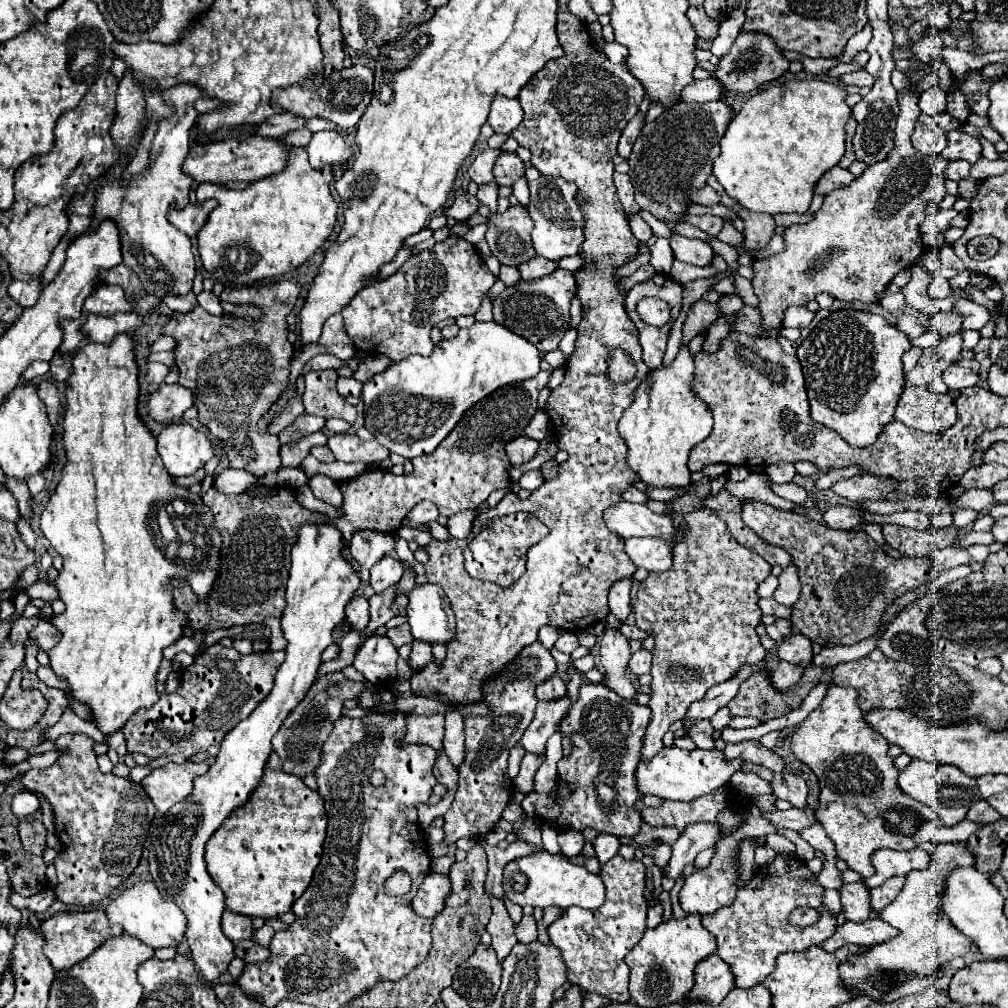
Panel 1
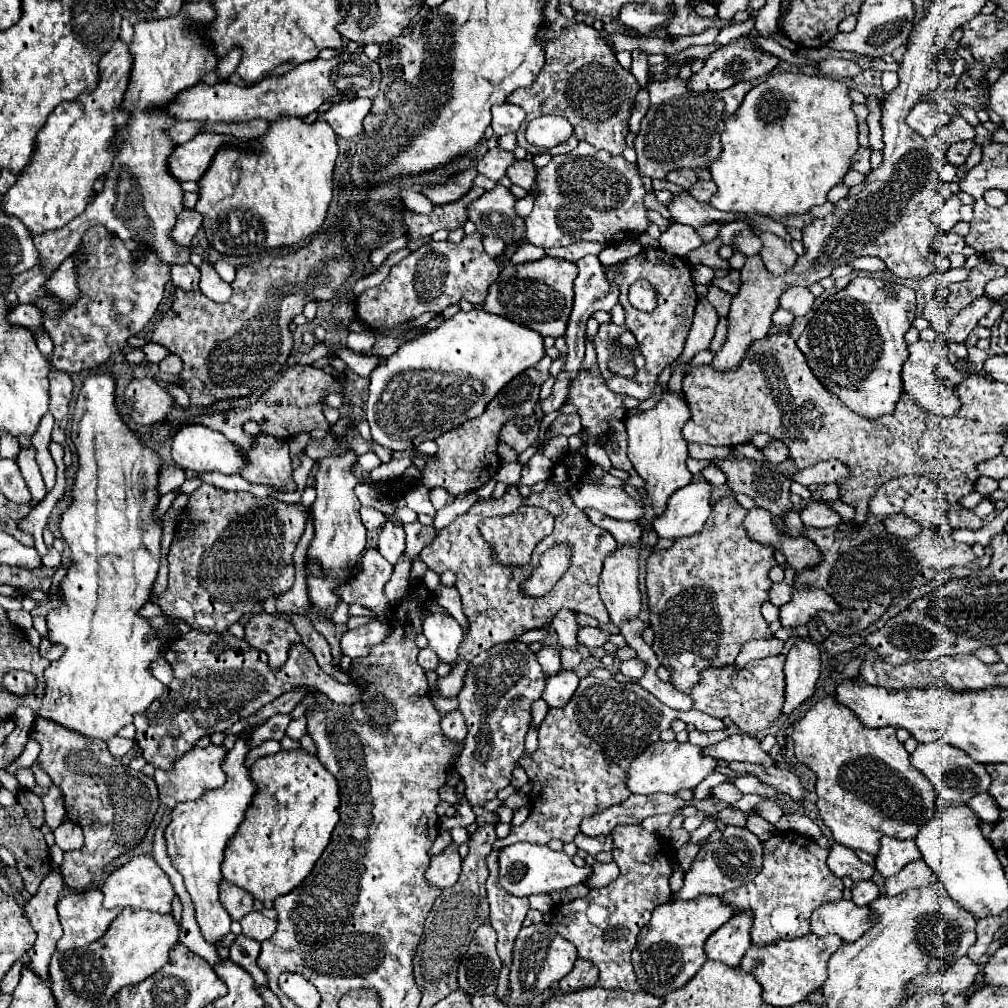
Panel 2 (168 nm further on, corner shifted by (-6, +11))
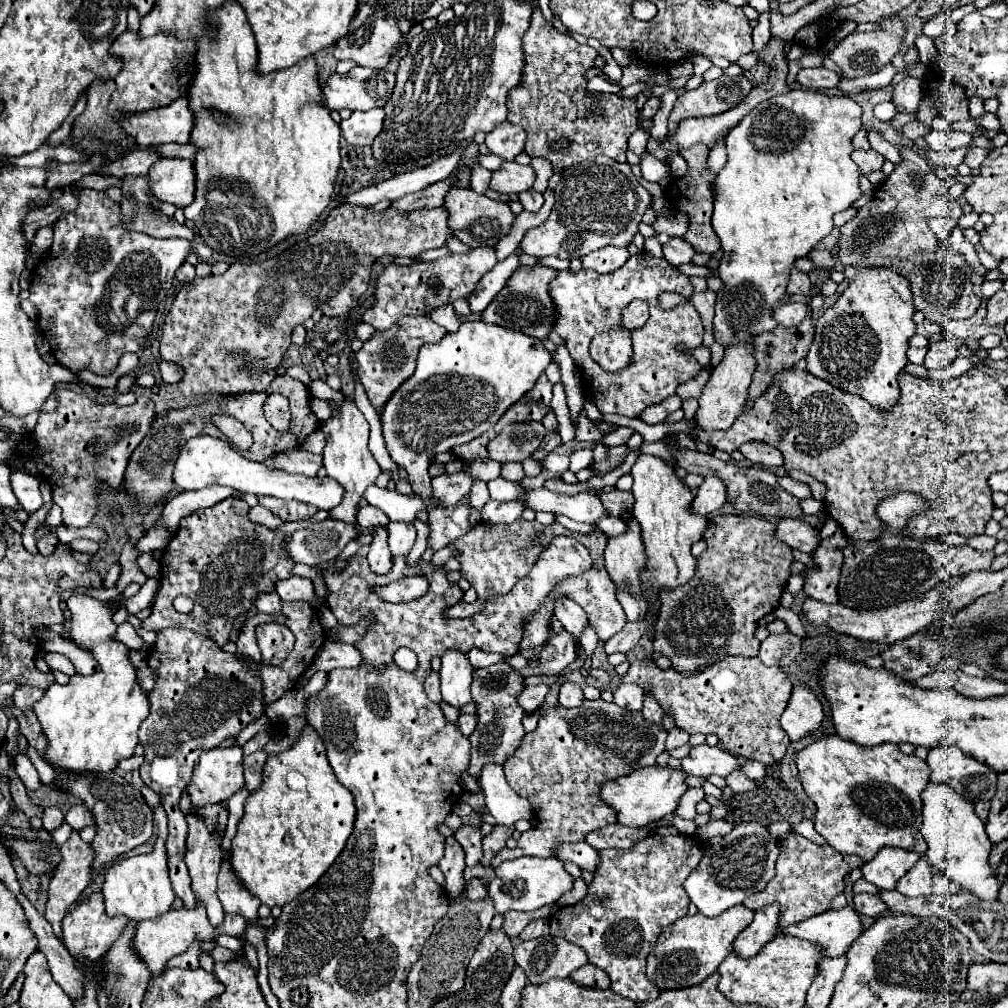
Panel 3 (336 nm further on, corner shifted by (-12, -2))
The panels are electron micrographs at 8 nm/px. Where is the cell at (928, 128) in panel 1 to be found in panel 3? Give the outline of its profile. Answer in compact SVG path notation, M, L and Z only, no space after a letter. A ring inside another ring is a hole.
M910 121L910 123L906 123L902 129L900 129L900 133L902 133L902 137L904 139L910 139L910 141L914 141L916 137L920 137L920 135L926 135L928 131L926 131L926 127L920 123L920 121Z

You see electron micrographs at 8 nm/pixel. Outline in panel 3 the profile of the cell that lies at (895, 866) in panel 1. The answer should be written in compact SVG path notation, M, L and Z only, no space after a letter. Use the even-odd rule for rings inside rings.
M884 847L878 851L878 855L862 865L864 879L878 889L892 891L896 889L896 883L900 877L906 875L910 867L914 867L916 859L920 855L912 851L904 851L898 847Z

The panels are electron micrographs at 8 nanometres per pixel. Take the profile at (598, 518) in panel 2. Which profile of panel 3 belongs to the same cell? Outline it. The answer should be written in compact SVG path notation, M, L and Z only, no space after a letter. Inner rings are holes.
M606 515L598 521L598 527L606 533L606 535L618 535L620 531L624 531L624 521L612 515Z

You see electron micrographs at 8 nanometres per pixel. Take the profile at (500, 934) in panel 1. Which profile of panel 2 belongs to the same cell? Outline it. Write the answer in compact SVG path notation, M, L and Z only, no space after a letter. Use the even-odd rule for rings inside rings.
M502 966L501 972L498 978L498 988L496 990L496 996L498 999L504 998L506 994L509 992L509 973L510 973L510 966Z

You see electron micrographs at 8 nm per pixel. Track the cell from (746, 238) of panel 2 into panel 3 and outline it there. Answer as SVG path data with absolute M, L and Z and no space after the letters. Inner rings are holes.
M796 89L784 95L776 95L752 109L726 137L728 163L714 181L714 215L712 227L720 239L724 251L718 275L724 287L716 293L714 305L714 339L724 347L748 343L752 337L772 331L778 323L772 317L774 307L786 295L790 271L800 257L808 253L824 239L832 229L832 217L848 209L858 197L860 169L850 159L852 137L862 129L860 105L846 97L830 97L818 91Z

